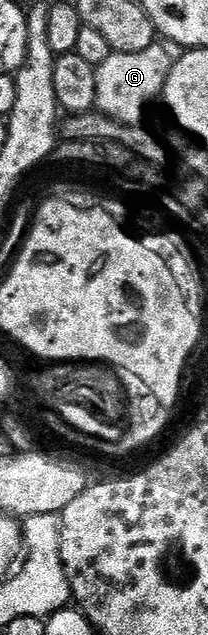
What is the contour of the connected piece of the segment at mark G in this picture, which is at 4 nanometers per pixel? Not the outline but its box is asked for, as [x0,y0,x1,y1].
[95,43,173,125]

